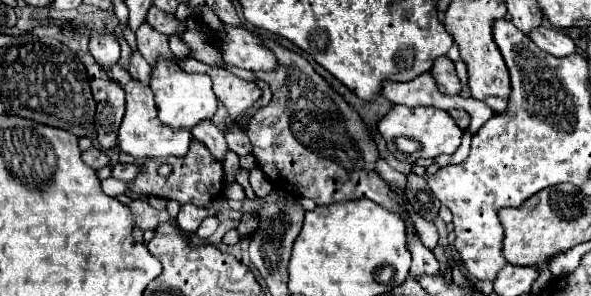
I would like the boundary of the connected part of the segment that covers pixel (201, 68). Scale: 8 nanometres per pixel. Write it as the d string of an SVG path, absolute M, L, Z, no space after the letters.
M185 57L177 63L181 63L187 73L207 73L213 79L213 89L215 89L219 101L227 107L231 121L235 121L235 123L261 97L261 89L255 83L243 81L237 75L233 75L221 67L201 63L201 61L191 59L191 57L189 59Z

